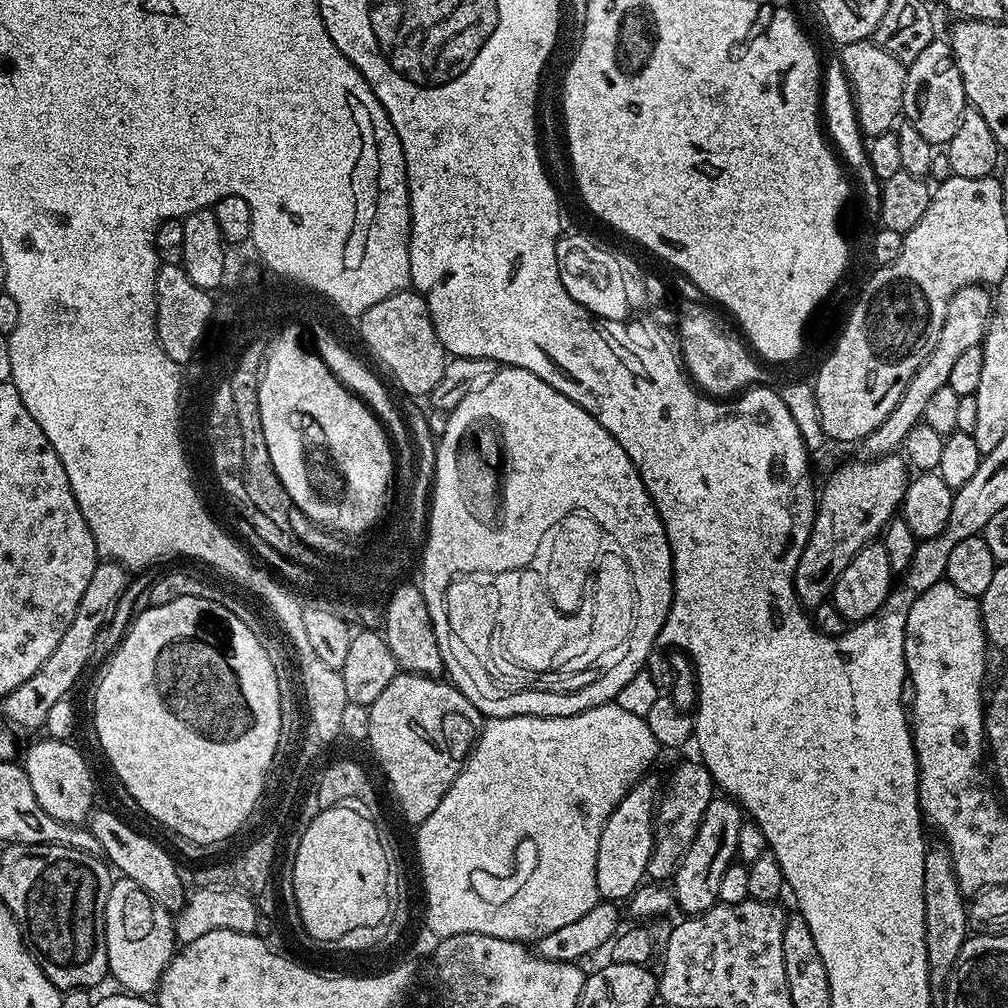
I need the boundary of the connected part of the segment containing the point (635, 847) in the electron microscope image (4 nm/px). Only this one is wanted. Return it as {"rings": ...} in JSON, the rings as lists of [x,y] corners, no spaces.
{"rings":[[[642,778],[618,802],[618,806],[606,818],[602,826],[602,838],[598,838],[598,862],[596,881],[598,894],[604,902],[624,902],[645,883],[652,849],[654,827],[654,801],[658,796],[658,784]]]}

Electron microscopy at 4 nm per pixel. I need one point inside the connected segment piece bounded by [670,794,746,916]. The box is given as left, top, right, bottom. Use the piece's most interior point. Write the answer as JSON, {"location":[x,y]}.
{"location":[694,887]}

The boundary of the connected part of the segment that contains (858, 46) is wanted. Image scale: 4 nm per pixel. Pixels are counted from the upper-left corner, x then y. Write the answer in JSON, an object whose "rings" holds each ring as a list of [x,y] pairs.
{"rings":[[[871,39],[845,44],[839,49],[838,55],[851,84],[857,121],[863,135],[871,138],[893,131],[897,123],[896,115],[899,117],[902,112],[906,65],[898,62],[898,58],[890,58],[890,54],[873,44]]]}

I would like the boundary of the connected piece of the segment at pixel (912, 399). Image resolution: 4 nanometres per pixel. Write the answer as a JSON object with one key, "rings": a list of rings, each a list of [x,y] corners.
{"rings":[[[970,284],[958,290],[954,298],[950,298],[950,306],[946,306],[946,318],[942,318],[942,330],[938,333],[936,348],[930,350],[930,354],[924,360],[922,366],[910,378],[902,398],[898,398],[898,406],[886,414],[886,422],[872,431],[862,442],[869,457],[891,456],[899,453],[904,446],[906,434],[914,430],[916,424],[923,421],[926,414],[928,401],[937,390],[942,390],[942,386],[948,384],[950,373],[956,363],[957,358],[971,348],[979,348],[984,342],[984,332],[988,328],[988,322],[992,319],[994,307],[994,296],[991,291],[987,292],[984,284]]]}

